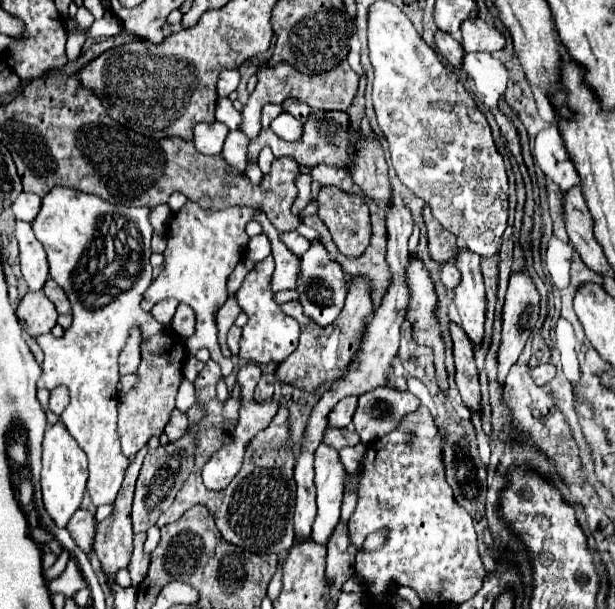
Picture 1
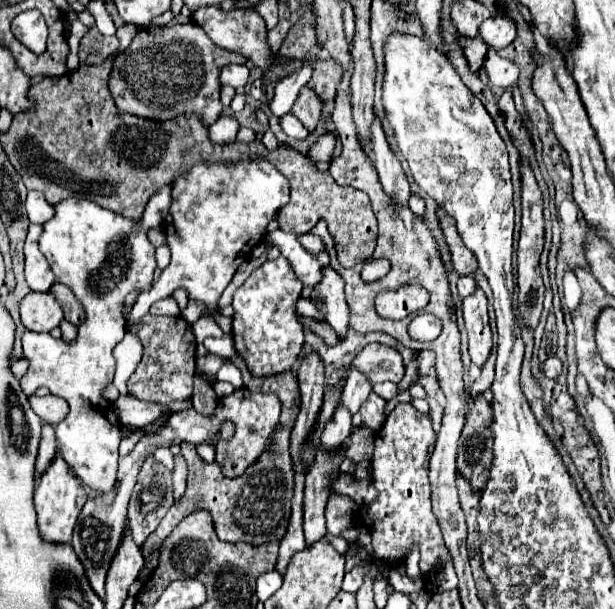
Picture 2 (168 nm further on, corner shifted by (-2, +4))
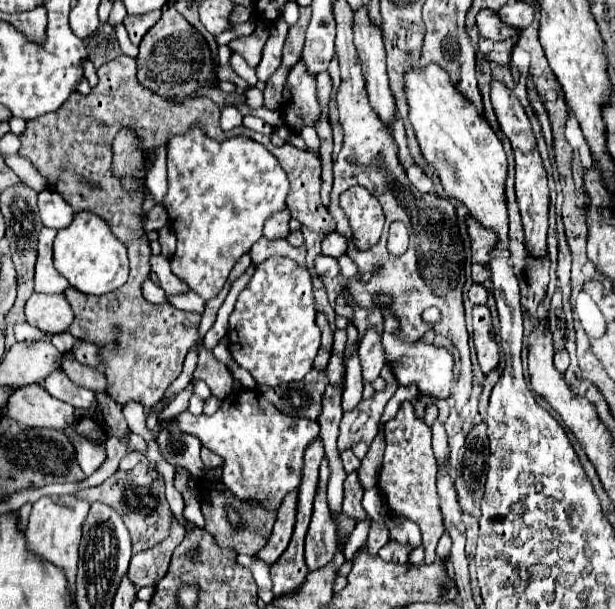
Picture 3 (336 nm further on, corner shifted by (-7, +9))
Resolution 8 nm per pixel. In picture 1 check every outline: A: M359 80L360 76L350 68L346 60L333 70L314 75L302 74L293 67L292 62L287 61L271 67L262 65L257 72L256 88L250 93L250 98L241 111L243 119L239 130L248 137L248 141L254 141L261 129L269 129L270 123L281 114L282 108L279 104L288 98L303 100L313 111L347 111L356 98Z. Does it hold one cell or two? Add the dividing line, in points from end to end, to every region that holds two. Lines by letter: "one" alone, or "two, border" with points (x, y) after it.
A: two, border (278, 104), (267, 103), (260, 110), (261, 128)

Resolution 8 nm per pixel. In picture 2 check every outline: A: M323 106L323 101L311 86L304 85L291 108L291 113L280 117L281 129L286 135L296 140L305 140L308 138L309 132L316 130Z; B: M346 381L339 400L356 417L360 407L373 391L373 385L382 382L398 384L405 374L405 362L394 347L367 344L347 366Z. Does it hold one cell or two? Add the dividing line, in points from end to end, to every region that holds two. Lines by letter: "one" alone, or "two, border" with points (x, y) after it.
A: two, border (291, 112), (300, 122), (309, 131)
B: two, border (348, 372), (352, 368), (357, 368), (373, 384)

